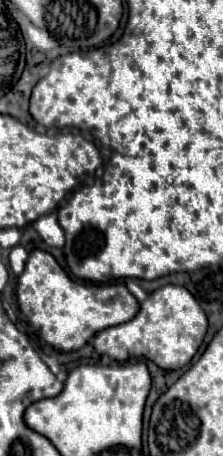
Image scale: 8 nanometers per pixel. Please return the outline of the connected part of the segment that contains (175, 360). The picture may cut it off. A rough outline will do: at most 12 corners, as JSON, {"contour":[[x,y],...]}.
{"contour":[[182,285],[152,291],[134,319],[98,331],[116,361],[188,365],[206,313]]}

